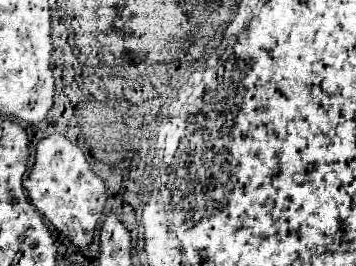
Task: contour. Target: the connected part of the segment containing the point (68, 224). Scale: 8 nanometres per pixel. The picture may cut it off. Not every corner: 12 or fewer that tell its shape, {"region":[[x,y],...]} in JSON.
{"region":[[37,142],[23,188],[35,208],[87,248],[107,192],[79,146]]}

